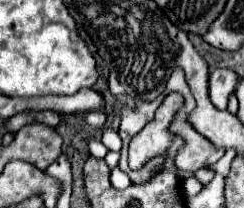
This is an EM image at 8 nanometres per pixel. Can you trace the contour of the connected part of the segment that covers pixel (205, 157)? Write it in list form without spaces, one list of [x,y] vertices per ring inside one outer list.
[[[175,113],[173,121],[169,127],[177,127],[173,133],[181,135],[185,145],[183,149],[179,149],[179,153],[175,155],[175,167],[177,169],[185,169],[185,171],[197,171],[205,165],[211,165],[215,161],[219,161],[225,155],[225,149],[217,149],[213,143],[209,143],[209,139],[205,139],[203,135],[199,135],[185,119],[185,113]]]

